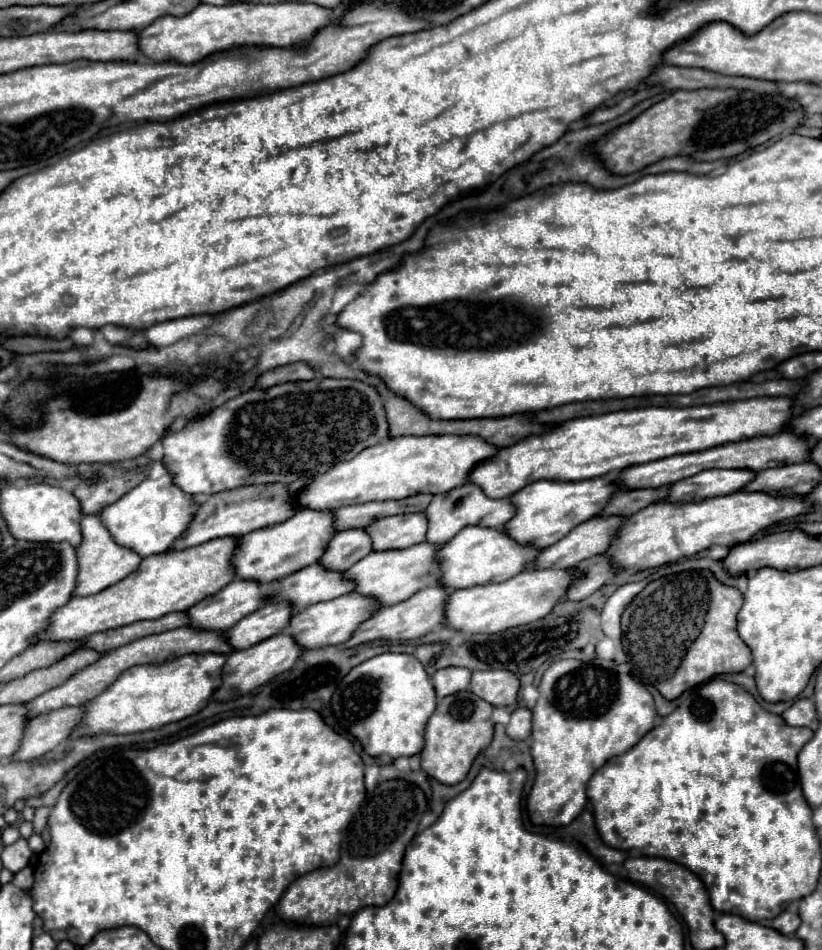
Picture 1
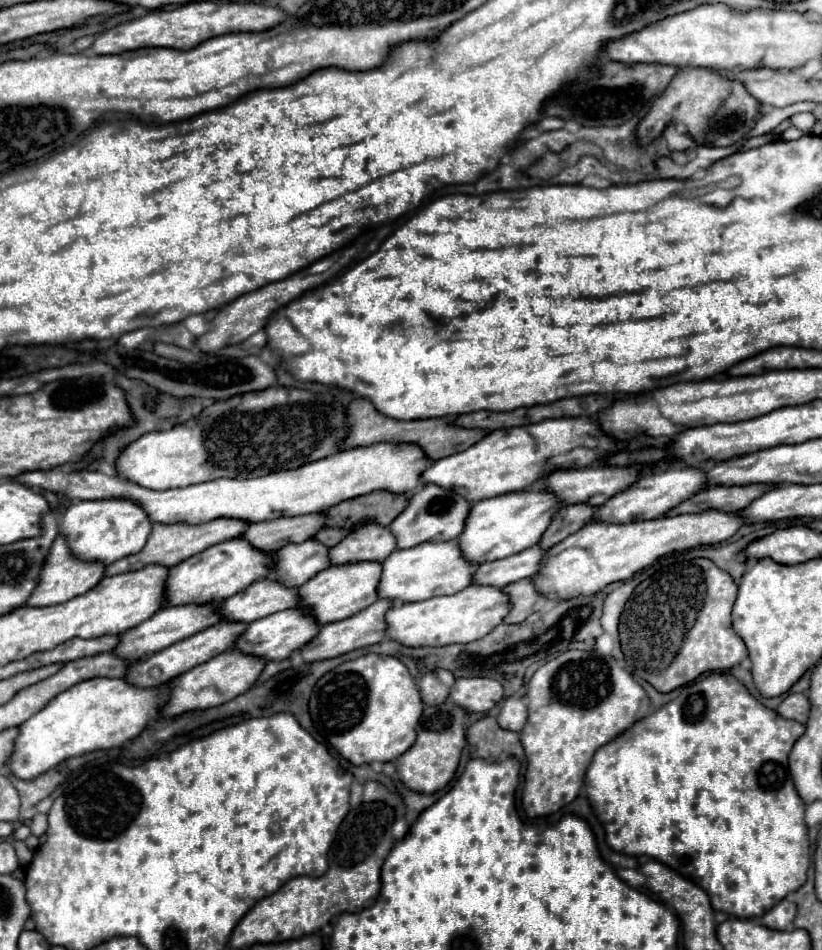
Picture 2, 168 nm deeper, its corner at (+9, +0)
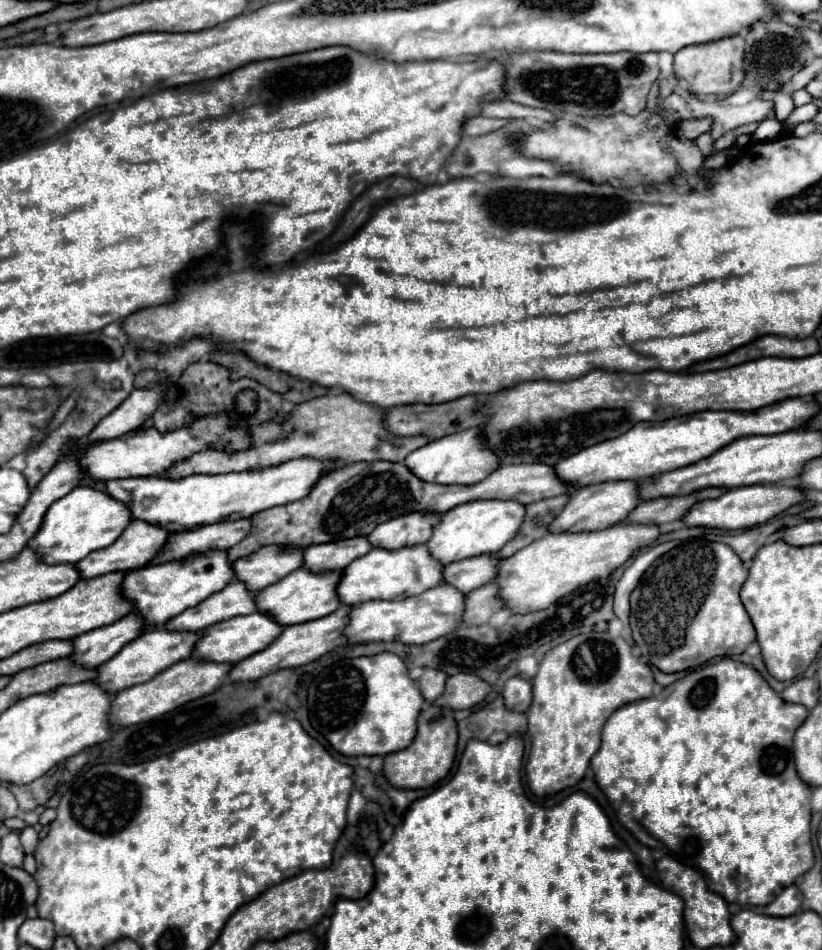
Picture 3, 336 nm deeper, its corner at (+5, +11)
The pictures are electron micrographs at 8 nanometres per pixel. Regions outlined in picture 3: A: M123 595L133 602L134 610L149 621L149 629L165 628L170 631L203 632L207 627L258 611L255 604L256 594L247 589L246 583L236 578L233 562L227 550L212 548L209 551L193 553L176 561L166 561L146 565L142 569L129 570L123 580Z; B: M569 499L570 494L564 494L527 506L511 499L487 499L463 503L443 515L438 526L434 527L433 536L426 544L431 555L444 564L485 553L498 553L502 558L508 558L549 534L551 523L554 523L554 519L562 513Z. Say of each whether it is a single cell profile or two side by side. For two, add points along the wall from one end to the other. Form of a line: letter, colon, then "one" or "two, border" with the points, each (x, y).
A: two, border (236, 578), (217, 593), (170, 618), (162, 626)
B: two, border (526, 506), (525, 517), (518, 532), (497, 552)

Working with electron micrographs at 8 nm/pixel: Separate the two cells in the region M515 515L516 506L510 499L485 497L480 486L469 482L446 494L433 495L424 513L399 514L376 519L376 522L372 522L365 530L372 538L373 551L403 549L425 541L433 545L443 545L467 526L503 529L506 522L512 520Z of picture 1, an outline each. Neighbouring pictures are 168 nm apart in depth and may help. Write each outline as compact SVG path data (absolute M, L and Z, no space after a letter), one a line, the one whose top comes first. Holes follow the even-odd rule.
M469 482L446 494L433 495L432 501L429 502L428 508L423 514L428 518L426 541L433 545L443 545L467 526L503 529L506 522L512 520L516 515L516 506L508 498L485 497L484 490L481 490L480 486Z
M423 513L388 516L365 530L372 538L373 551L409 548L426 541L428 518Z

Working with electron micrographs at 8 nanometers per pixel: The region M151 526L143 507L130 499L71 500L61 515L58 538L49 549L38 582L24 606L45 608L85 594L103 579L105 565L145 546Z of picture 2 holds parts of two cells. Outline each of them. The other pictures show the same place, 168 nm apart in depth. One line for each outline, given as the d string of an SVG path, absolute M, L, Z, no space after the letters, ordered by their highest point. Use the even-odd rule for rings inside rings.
M130 499L71 500L61 515L58 535L65 539L73 558L108 565L139 552L147 543L151 526L143 507Z
M61 535L55 538L47 559L43 563L43 567L39 572L38 582L27 598L24 606L35 608L45 608L46 606L55 606L56 604L63 604L75 596L81 596L85 592L94 588L104 577L105 565L101 562L83 562L73 558L67 549L65 539Z

